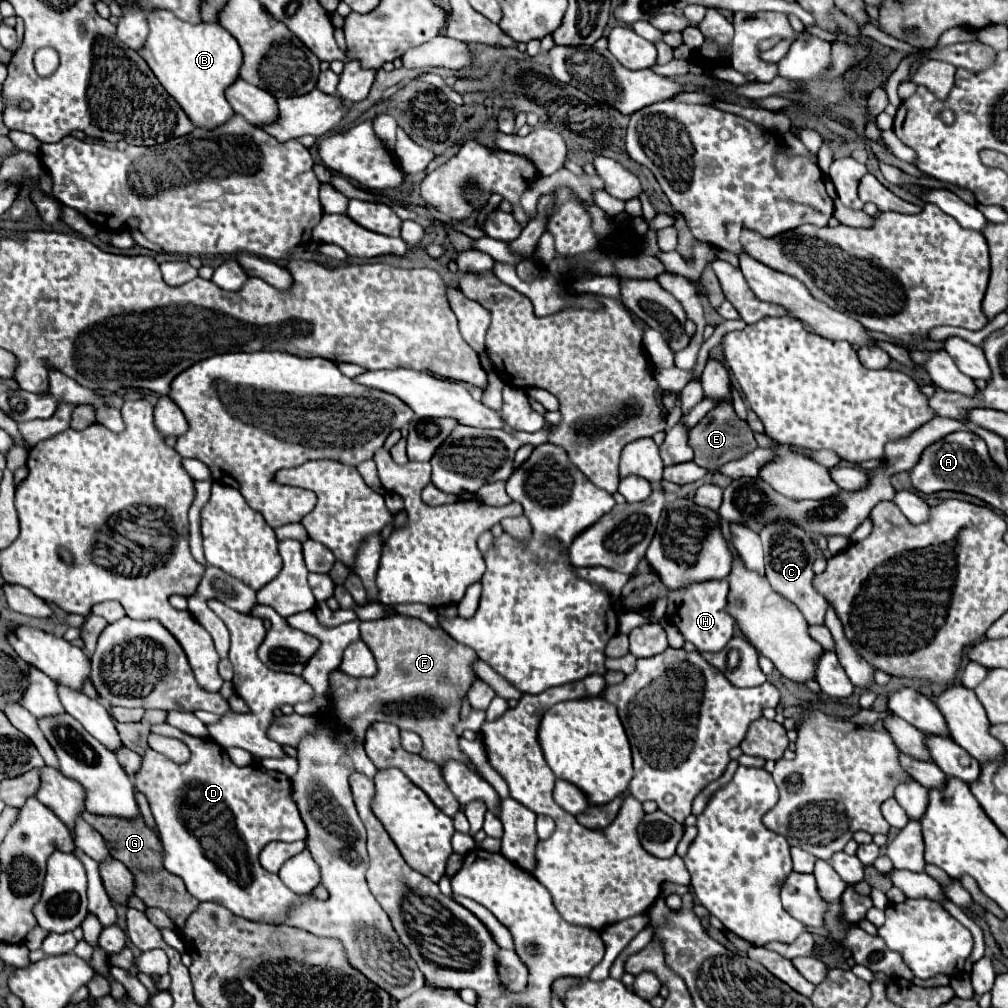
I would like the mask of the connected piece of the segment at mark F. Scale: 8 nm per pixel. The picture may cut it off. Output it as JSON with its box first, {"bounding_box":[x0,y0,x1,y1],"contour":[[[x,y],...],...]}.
{"bounding_box":[330,615,476,765],"contour":[[[404,615],[362,621],[360,637],[376,657],[378,675],[370,679],[352,679],[342,671],[334,671],[330,675],[332,709],[336,709],[332,719],[352,729],[358,737],[362,737],[374,721],[390,721],[400,729],[414,731],[422,737],[424,747],[420,755],[424,759],[438,765],[446,759],[466,761],[458,749],[454,723],[460,717],[462,699],[476,679],[470,669],[476,653],[466,645],[456,643],[440,627],[430,627],[420,619]]]}

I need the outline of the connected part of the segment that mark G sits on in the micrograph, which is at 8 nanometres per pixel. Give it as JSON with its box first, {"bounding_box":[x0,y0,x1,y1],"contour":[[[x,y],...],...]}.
{"bounding_box":[82,811,198,927],"contour":[[[88,811],[82,813],[82,819],[86,823],[90,823],[106,841],[106,847],[110,851],[110,855],[118,861],[122,861],[134,875],[134,895],[138,895],[146,907],[158,907],[162,909],[176,927],[184,927],[186,919],[196,911],[198,903],[196,897],[192,897],[186,889],[184,889],[184,881],[180,881],[180,877],[168,873],[162,867],[162,845],[158,835],[154,833],[154,829],[150,829],[142,815],[134,817],[132,821],[124,821],[122,817],[100,817],[100,815],[92,815]]]}

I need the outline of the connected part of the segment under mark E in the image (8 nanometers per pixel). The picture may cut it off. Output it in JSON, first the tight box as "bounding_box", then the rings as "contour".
{"bounding_box":[688,399,758,469],"contour":[[[728,399],[726,403],[718,405],[714,411],[710,411],[702,421],[700,425],[696,425],[690,435],[688,435],[688,445],[692,445],[692,451],[694,451],[694,463],[704,467],[704,469],[720,469],[724,463],[732,461],[732,459],[738,459],[738,457],[744,457],[746,453],[750,453],[752,449],[758,447],[756,439],[754,439],[754,433],[750,431],[748,423],[746,421],[740,421],[738,415],[734,413],[734,407],[732,407],[732,399]]]}

